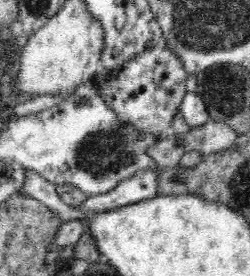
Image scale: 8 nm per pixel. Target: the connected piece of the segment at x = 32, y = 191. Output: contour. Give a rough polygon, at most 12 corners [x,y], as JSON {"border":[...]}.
{"border":[[24,170],[18,191],[41,200],[65,221],[85,217],[65,204],[55,184]]}

